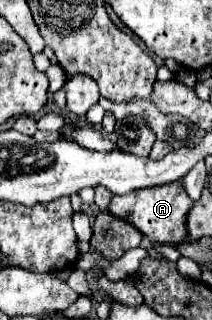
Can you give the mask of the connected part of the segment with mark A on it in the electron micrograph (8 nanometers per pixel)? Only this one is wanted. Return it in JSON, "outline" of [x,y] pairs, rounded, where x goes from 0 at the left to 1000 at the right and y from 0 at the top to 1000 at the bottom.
{"outline":[[[844,566],[825,578],[759,578],[750,591],[646,591],[637,603],[599,609],[542,609],[505,647],[505,659],[533,678],[561,678],[627,709],[646,709],[675,741],[693,741],[712,759],[769,759],[769,766],[844,766],[882,747],[873,722],[873,678],[901,653],[910,628],[863,603],[863,584]]]}

